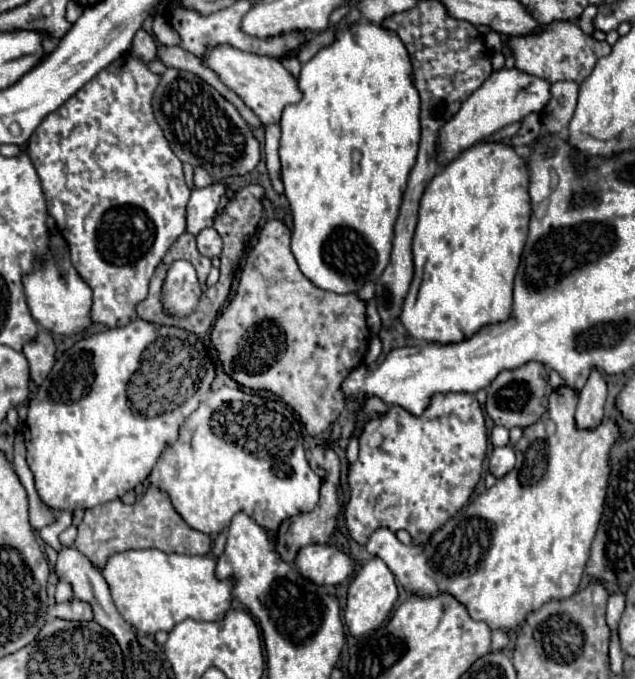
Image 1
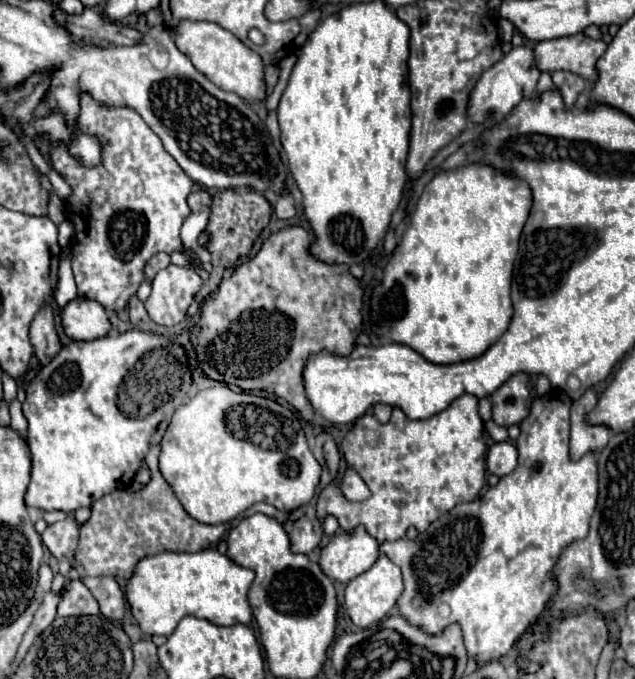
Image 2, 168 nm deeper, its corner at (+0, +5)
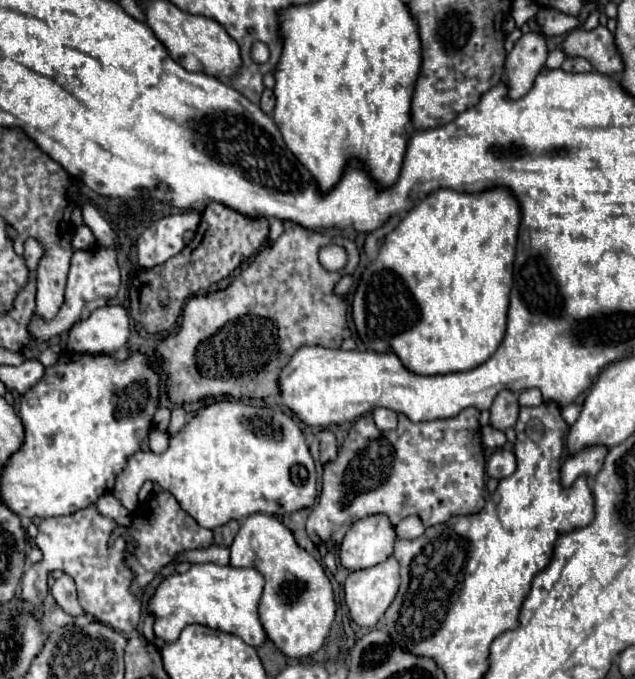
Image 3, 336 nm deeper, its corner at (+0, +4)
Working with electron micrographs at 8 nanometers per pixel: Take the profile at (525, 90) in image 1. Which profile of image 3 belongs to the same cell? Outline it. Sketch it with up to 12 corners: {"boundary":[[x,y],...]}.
{"boundary":[[524,33],[506,57],[510,97],[530,91],[548,47]]}

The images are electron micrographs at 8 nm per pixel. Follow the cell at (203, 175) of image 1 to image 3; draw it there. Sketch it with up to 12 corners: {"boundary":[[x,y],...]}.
{"boundary":[[74,251],[66,301],[52,321],[32,315],[30,341],[70,331],[120,287],[116,251]]}

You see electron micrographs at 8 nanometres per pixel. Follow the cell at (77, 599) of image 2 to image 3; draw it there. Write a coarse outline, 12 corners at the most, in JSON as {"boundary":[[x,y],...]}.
{"boundary":[[70,575],[54,581],[50,593],[70,615],[84,615]]}

